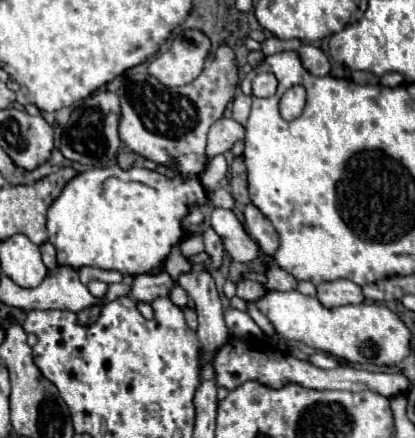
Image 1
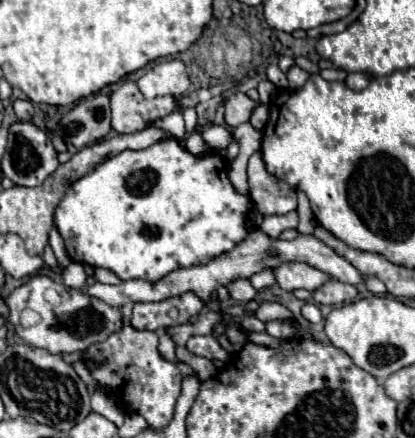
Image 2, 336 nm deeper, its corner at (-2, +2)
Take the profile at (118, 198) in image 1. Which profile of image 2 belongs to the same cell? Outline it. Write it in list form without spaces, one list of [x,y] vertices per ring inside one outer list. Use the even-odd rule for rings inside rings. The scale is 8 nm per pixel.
[[[174,137],[170,139],[164,139],[164,141],[158,141],[156,145],[150,145],[148,149],[140,149],[140,151],[132,151],[132,149],[126,149],[124,153],[118,153],[118,155],[112,155],[108,157],[104,163],[100,163],[92,173],[84,175],[82,179],[74,181],[68,189],[66,189],[66,195],[62,199],[62,203],[56,207],[54,211],[54,223],[64,239],[64,245],[66,245],[66,253],[72,261],[76,263],[86,263],[86,265],[92,265],[92,267],[104,267],[104,269],[110,269],[112,273],[116,273],[122,281],[128,281],[128,279],[144,279],[144,281],[150,281],[150,283],[156,283],[160,281],[162,277],[166,277],[168,273],[180,269],[180,267],[192,267],[192,265],[204,265],[208,261],[212,261],[214,257],[222,255],[222,253],[228,253],[232,251],[246,235],[248,235],[248,217],[250,217],[250,211],[254,209],[254,203],[250,199],[250,195],[242,195],[234,189],[234,185],[230,183],[228,179],[228,169],[230,169],[230,163],[220,157],[218,151],[206,151],[202,155],[192,155],[188,149],[184,149]]]

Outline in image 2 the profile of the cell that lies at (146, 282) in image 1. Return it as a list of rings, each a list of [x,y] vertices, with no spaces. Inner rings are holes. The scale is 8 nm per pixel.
[[[184,293],[158,303],[134,303],[130,323],[134,329],[170,329],[194,319],[202,307],[204,303],[194,293]]]

